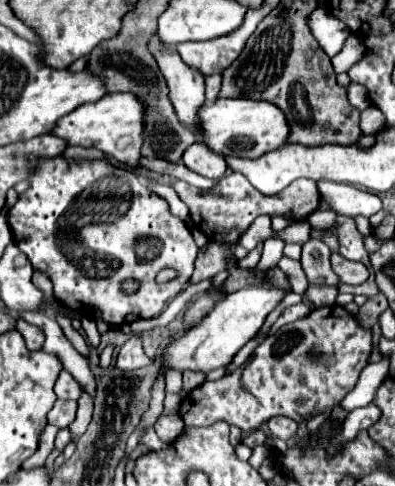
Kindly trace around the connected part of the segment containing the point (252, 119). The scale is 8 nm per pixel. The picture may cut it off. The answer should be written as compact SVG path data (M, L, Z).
M217 98L211 106L201 106L199 112L199 142L221 156L239 158L259 158L265 152L285 146L289 128L285 124L283 112L269 102L253 102L243 98Z

